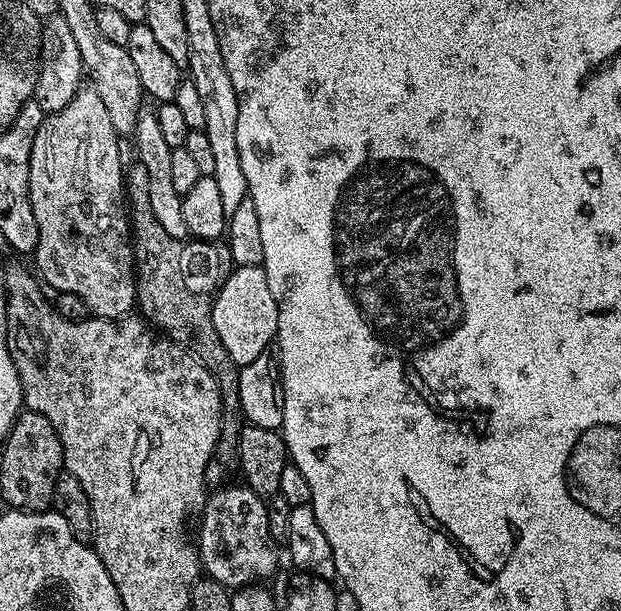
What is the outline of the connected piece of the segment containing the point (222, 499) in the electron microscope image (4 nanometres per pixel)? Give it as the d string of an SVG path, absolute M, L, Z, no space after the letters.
M246 485L239 487L221 487L208 496L207 504L201 513L201 531L197 535L197 550L199 552L200 566L206 576L228 589L252 586L253 584L268 580L277 570L279 553L277 541L272 537L268 523L266 500L256 494Z

